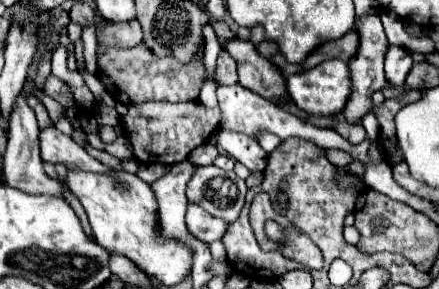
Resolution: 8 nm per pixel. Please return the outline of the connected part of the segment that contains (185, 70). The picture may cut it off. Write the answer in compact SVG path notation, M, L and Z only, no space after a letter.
M138 43L136 47L102 47L98 45L98 79L106 87L106 91L124 105L136 105L146 101L168 101L168 103L182 103L182 101L196 101L200 89L206 81L204 69L204 47L196 51L192 61L182 63L172 53L158 57L150 47Z

